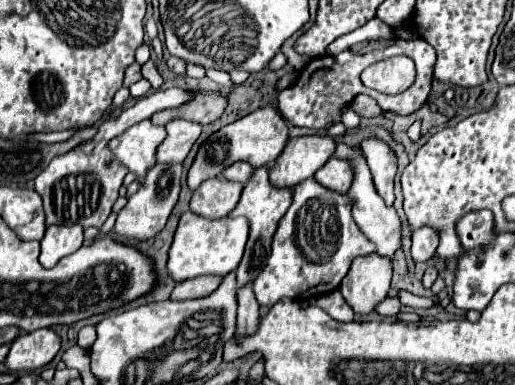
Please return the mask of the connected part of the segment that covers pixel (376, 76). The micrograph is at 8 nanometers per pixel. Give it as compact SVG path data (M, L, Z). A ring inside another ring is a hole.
M393 56L369 66L361 80L367 88L379 90L383 94L399 94L407 90L415 80L415 64L407 56Z

